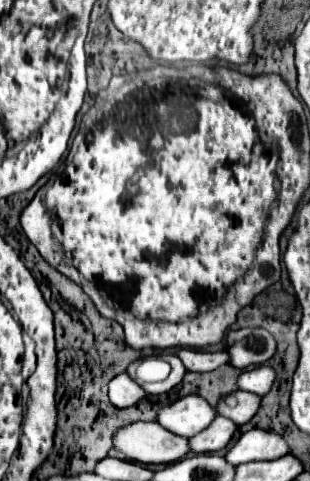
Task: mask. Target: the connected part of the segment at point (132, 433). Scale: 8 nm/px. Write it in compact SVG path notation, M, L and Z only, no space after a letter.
M134 422L120 428L114 436L114 448L142 464L174 464L190 452L188 438L168 432L156 422Z

